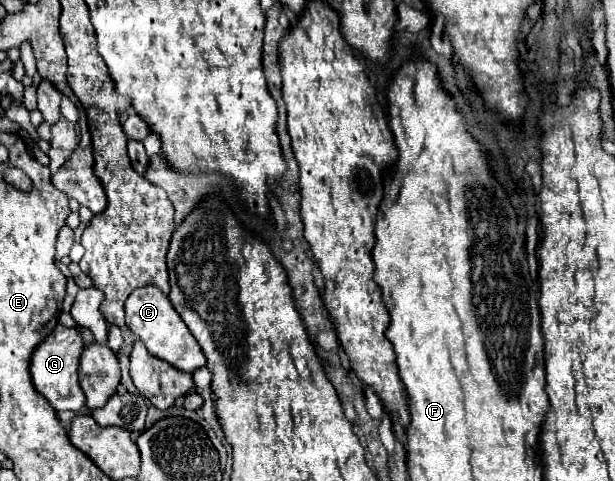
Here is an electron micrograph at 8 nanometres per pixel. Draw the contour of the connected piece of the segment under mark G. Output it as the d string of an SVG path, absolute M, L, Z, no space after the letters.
M58 324L50 336L34 350L32 356L32 382L36 390L52 404L54 410L74 410L80 412L84 406L84 392L78 384L78 364L80 364L80 354L84 350L82 336L78 328L66 328Z

